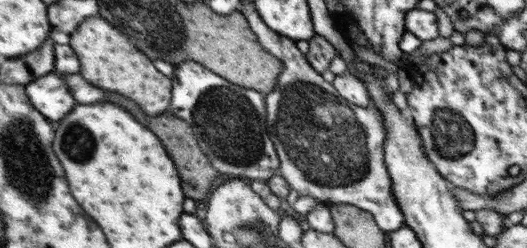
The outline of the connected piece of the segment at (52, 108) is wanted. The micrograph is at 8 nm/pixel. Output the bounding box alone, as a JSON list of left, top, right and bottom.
[25,73,75,121]

